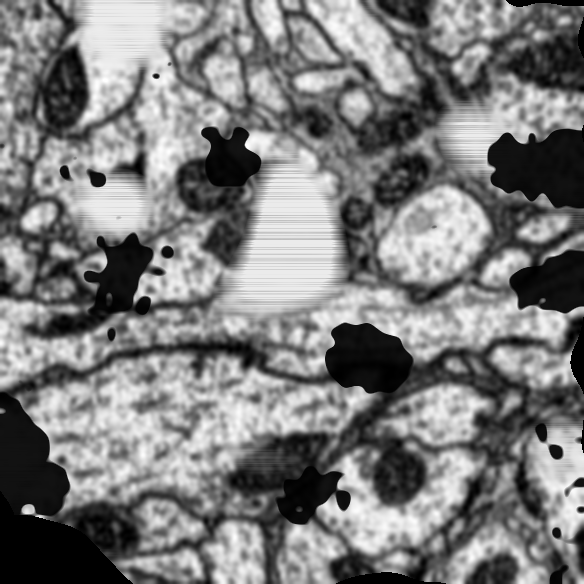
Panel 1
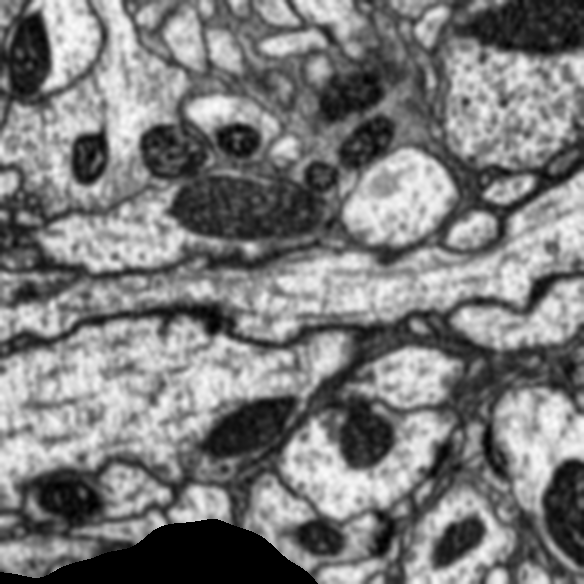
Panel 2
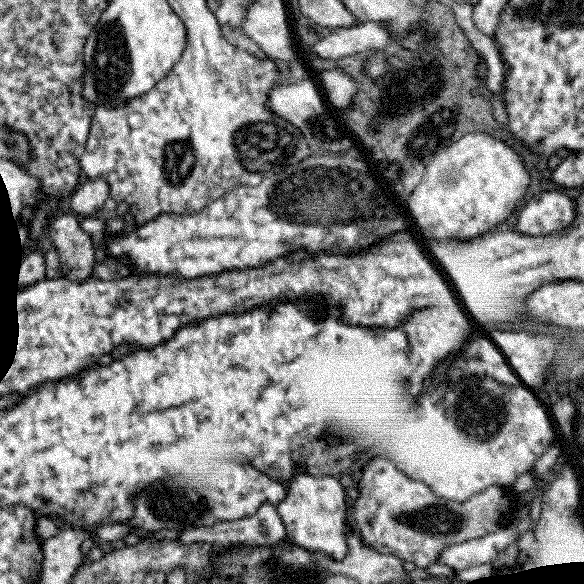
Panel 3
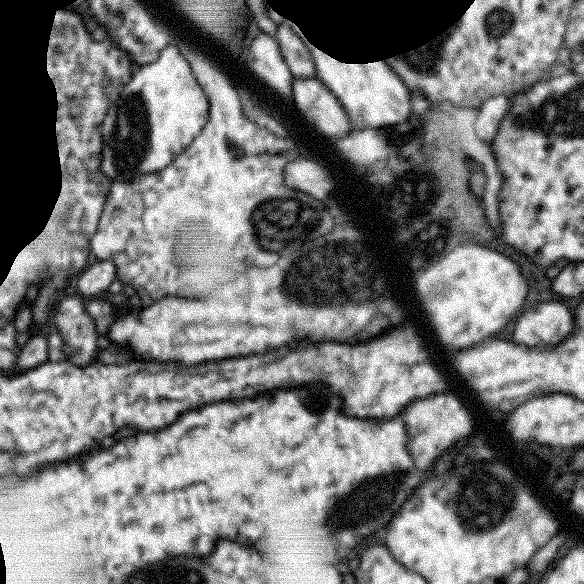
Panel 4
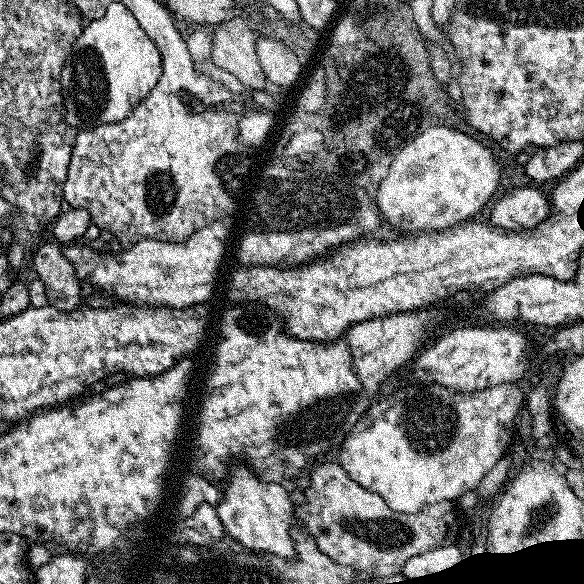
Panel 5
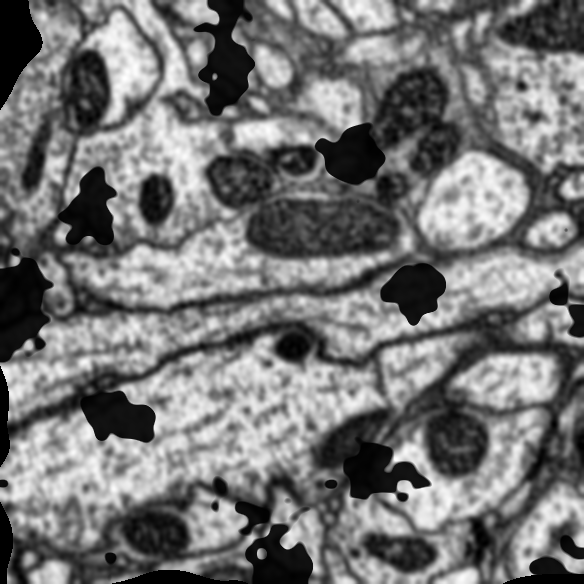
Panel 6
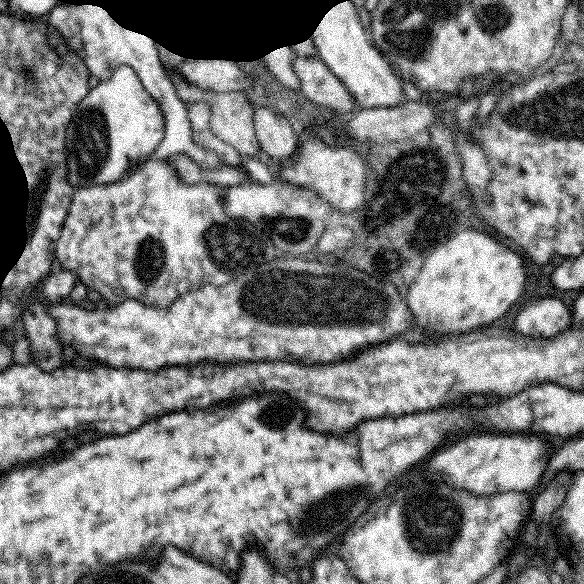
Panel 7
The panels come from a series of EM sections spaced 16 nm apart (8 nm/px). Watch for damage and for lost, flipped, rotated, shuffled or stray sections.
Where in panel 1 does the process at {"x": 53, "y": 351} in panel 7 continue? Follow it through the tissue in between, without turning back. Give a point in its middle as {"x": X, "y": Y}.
{"x": 21, "y": 267}

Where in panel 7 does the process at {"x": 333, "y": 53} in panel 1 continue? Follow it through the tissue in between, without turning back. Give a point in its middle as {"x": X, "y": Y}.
{"x": 319, "y": 86}

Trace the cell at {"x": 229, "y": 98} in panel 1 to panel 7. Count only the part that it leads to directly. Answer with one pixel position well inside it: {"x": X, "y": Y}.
{"x": 232, "y": 116}

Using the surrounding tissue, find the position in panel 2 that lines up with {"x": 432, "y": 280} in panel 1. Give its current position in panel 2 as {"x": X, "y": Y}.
{"x": 397, "y": 244}

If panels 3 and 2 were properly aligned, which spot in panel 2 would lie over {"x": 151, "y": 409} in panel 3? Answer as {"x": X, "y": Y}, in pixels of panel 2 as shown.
{"x": 46, "y": 402}

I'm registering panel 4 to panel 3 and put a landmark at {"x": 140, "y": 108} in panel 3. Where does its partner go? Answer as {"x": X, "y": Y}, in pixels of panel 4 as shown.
{"x": 156, "y": 185}

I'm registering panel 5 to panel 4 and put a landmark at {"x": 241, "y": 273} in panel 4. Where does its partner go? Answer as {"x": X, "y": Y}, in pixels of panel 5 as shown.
{"x": 217, "y": 220}

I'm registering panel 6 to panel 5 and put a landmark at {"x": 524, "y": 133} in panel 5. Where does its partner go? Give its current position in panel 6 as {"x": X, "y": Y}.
{"x": 556, "y": 156}

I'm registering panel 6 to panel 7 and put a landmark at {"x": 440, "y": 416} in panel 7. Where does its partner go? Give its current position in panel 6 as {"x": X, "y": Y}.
{"x": 456, "y": 335}

